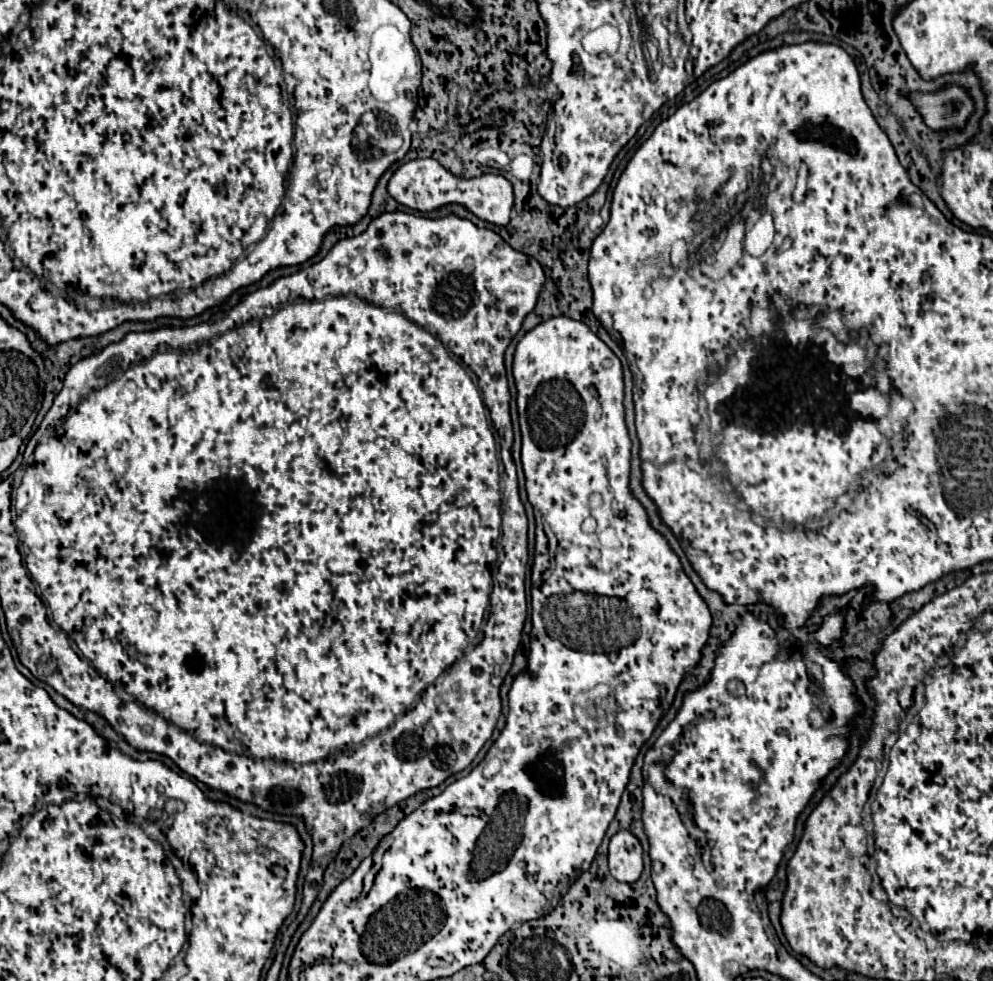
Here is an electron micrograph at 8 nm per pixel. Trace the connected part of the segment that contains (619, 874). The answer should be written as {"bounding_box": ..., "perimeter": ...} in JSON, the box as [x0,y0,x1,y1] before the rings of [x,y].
{"bounding_box":[610,831,642,883],"perimeter":[[[620,831],[610,839],[610,873],[624,883],[634,883],[640,879],[642,863],[642,845],[630,831]]]}

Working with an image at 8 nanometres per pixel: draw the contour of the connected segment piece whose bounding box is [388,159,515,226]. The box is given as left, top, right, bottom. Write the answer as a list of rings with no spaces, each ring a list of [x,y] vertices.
[[[414,159],[398,167],[388,183],[388,193],[402,205],[416,209],[420,213],[430,213],[442,205],[458,203],[474,213],[478,219],[497,226],[506,226],[510,221],[510,209],[514,206],[514,193],[511,183],[502,175],[482,175],[470,179],[456,177],[446,171],[436,159]]]

